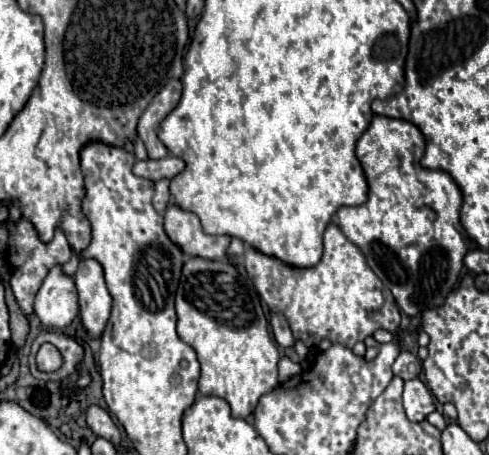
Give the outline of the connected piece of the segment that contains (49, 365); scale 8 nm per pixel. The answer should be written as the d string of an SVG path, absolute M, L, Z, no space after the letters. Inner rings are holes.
M43 343L39 353L37 353L37 367L39 367L39 371L51 373L51 371L57 371L61 365L63 365L63 357L61 357L59 349L53 347L51 343Z

